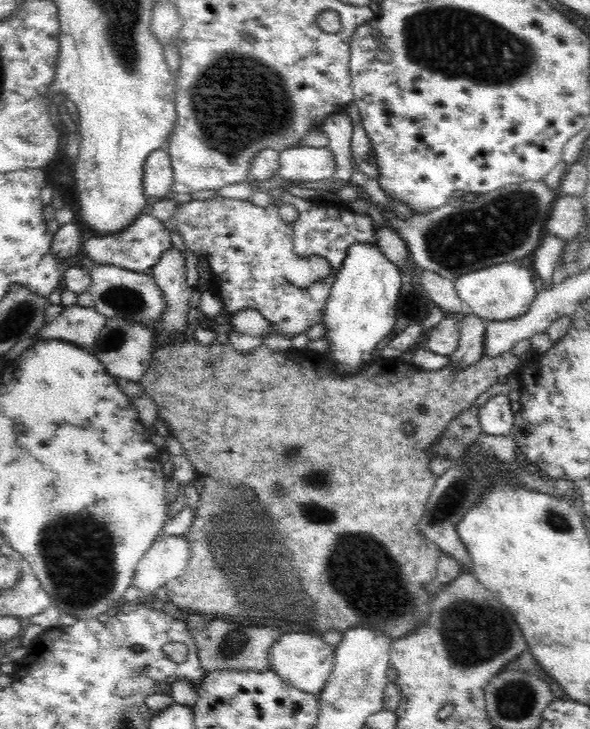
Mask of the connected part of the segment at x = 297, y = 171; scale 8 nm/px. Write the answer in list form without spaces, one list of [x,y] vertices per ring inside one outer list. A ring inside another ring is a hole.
[[[292,148],[278,156],[278,177],[289,181],[333,179],[337,167],[330,148]]]

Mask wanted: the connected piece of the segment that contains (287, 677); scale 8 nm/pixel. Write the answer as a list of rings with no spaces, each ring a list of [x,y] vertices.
[[[292,632],[280,636],[272,644],[268,660],[269,668],[276,671],[287,684],[301,692],[318,695],[326,687],[326,682],[334,668],[335,650],[326,644],[322,636]]]

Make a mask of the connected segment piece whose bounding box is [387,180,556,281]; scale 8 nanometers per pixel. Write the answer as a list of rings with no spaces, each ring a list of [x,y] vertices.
[[[528,180],[522,184],[510,184],[488,194],[453,202],[442,208],[436,208],[428,214],[416,214],[406,220],[400,220],[391,214],[387,219],[389,226],[403,238],[409,256],[418,268],[422,271],[436,273],[442,279],[448,278],[448,280],[456,281],[470,272],[490,268],[497,264],[514,262],[534,252],[544,237],[544,224],[555,201],[554,188],[549,188],[542,180]]]

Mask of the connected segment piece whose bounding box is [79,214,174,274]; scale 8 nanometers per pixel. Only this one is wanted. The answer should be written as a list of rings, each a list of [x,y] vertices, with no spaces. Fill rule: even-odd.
[[[142,214],[134,219],[123,231],[111,235],[100,235],[90,233],[79,250],[84,258],[90,258],[99,264],[118,266],[119,268],[132,272],[151,272],[158,262],[160,255],[170,247],[174,247],[170,241],[171,229],[158,218],[150,214]]]

